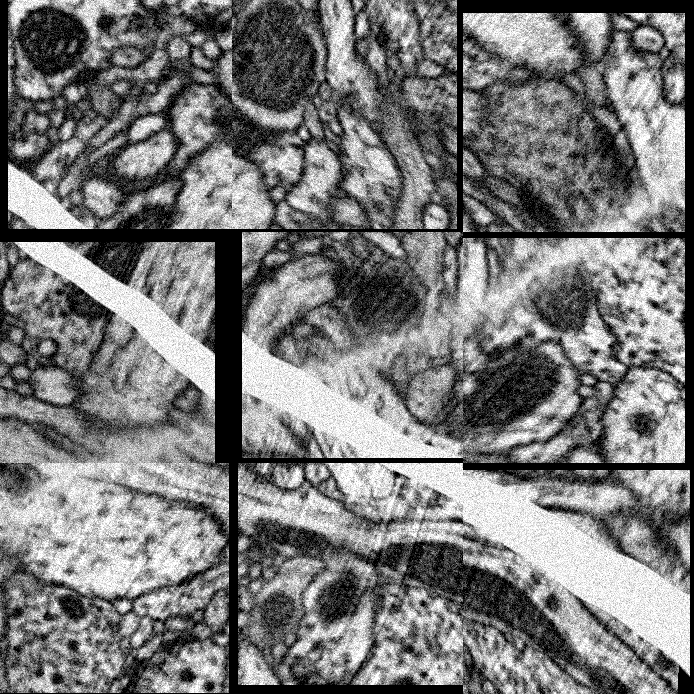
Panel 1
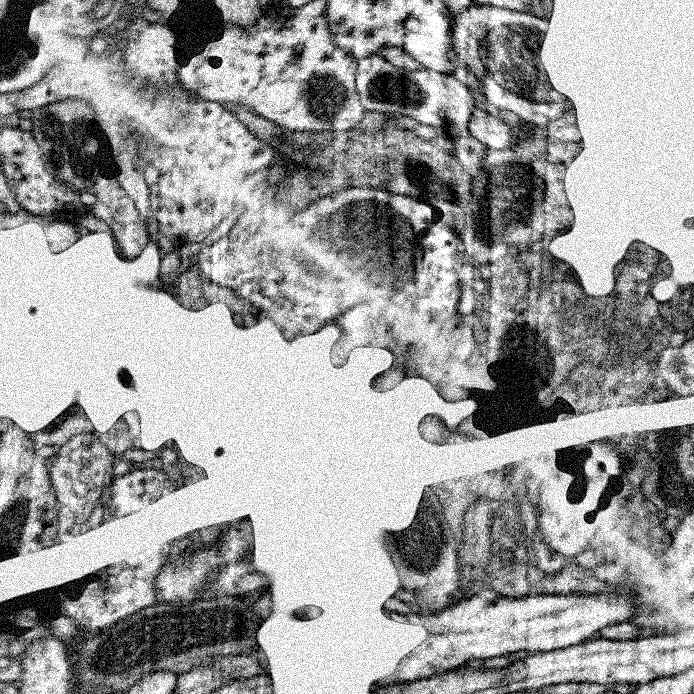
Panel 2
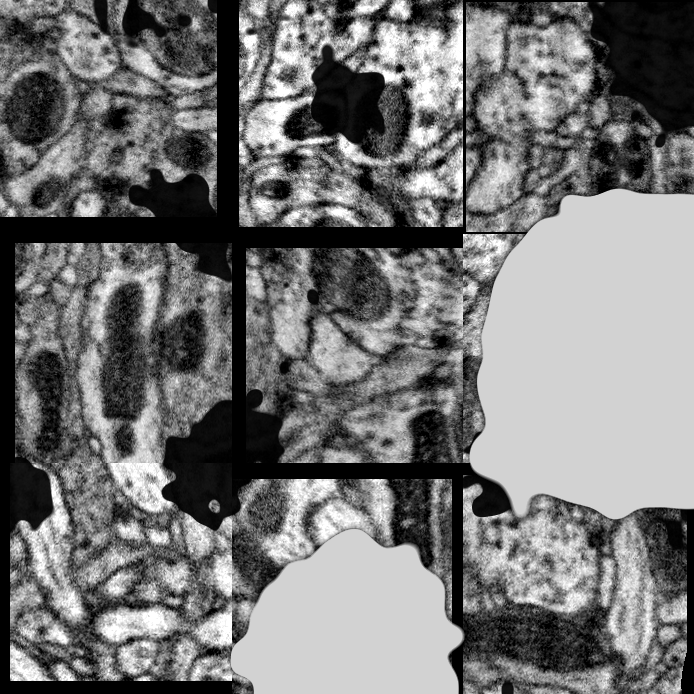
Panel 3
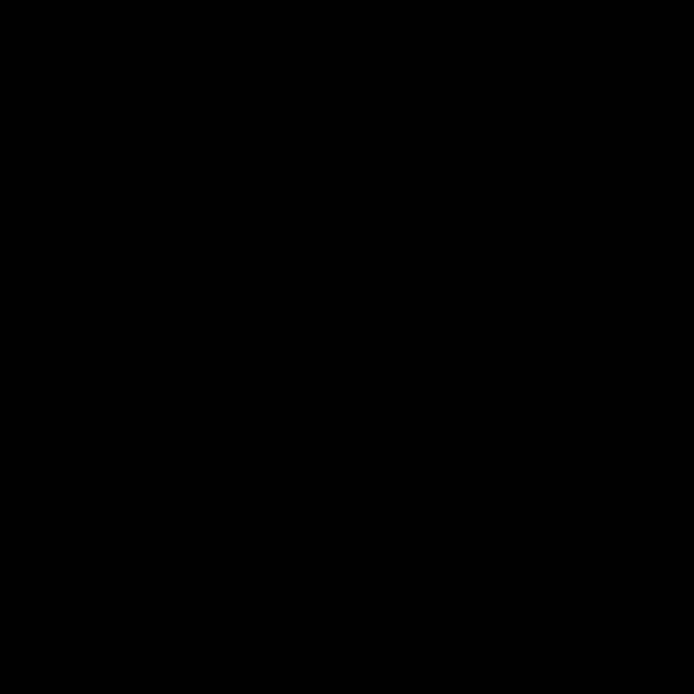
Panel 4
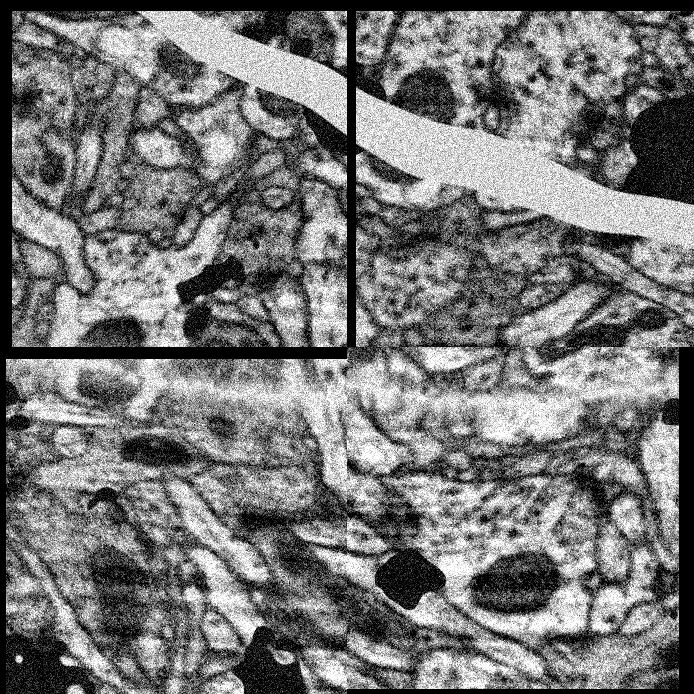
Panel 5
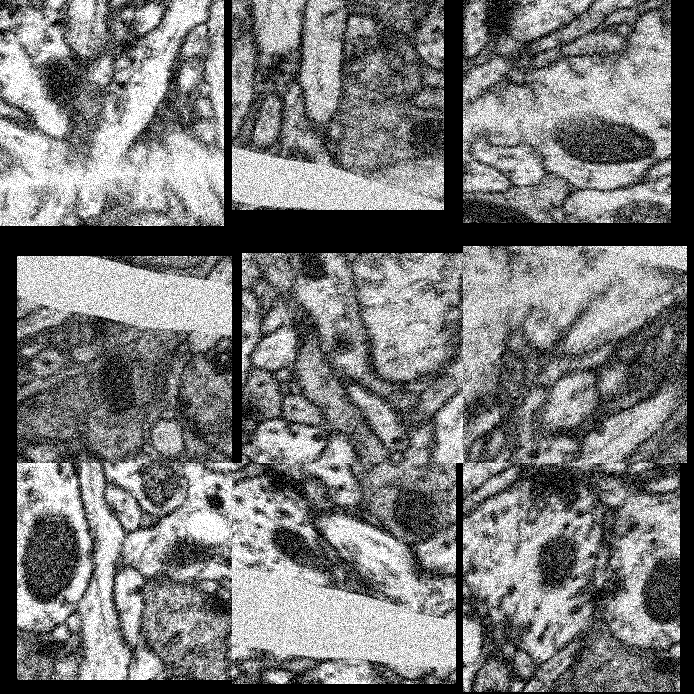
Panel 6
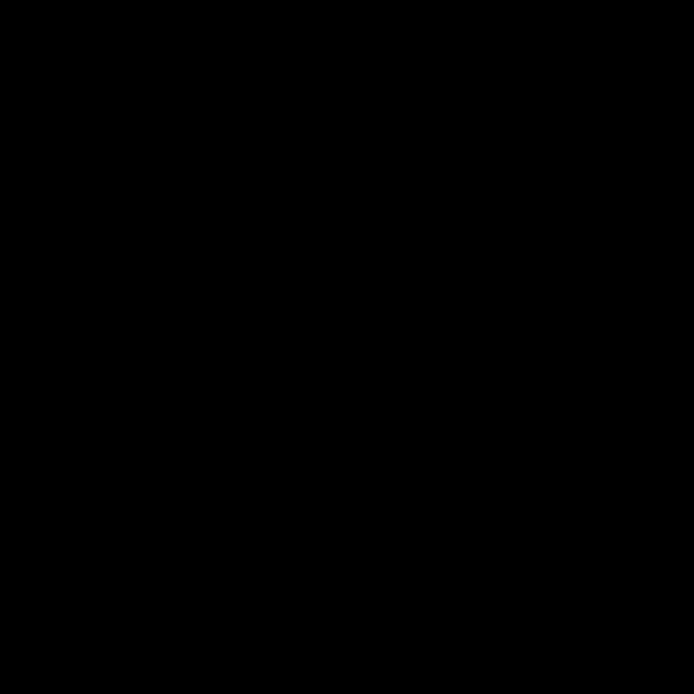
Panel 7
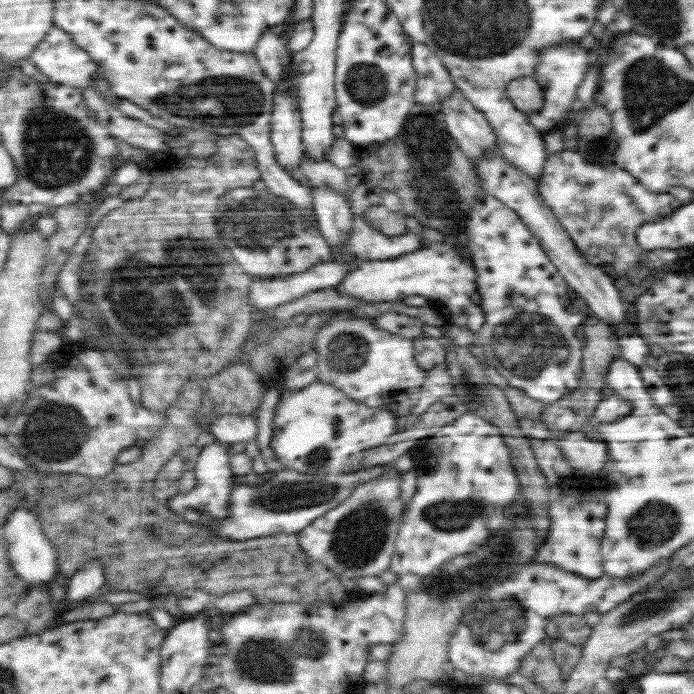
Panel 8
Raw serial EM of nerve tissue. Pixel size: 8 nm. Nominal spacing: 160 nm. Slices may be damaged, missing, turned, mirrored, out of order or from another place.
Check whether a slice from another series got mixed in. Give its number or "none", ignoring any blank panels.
1

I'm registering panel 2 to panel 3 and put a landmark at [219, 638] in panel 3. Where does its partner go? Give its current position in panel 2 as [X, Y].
[484, 690]

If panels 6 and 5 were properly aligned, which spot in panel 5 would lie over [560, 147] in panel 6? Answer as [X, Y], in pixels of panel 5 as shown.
[549, 588]

